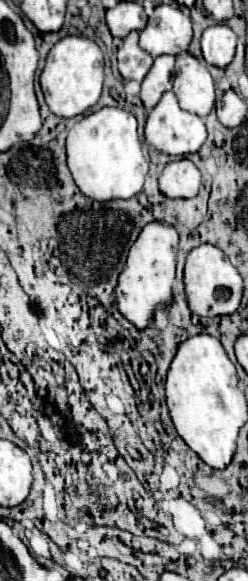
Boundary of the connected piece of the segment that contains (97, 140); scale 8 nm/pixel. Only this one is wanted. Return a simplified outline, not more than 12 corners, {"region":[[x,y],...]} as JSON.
{"region":[[104,107],[66,137],[68,169],[94,201],[142,191],[136,117]]}

